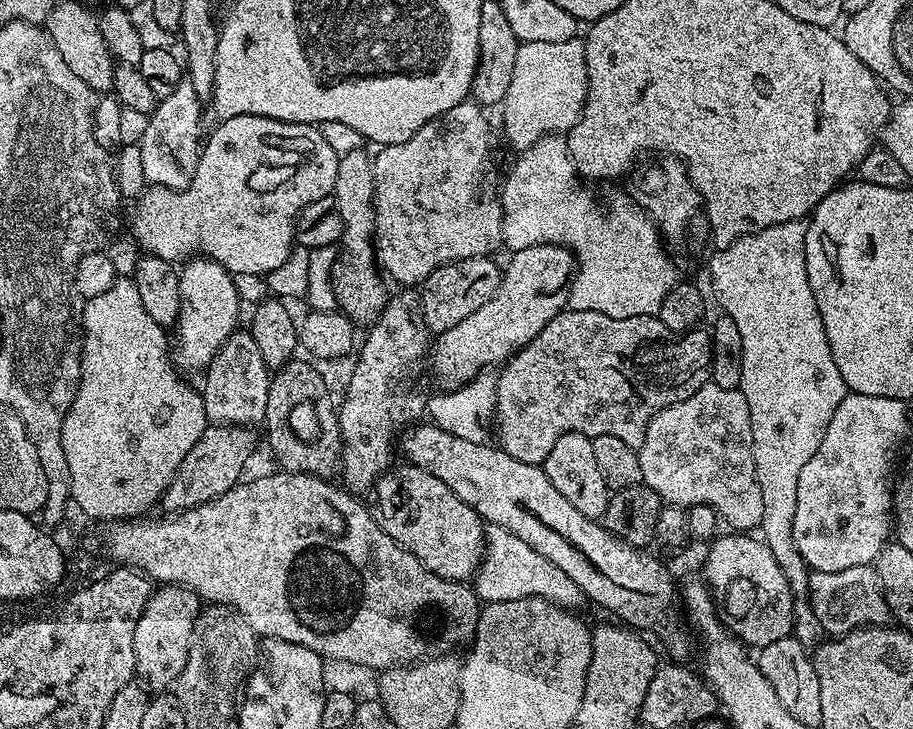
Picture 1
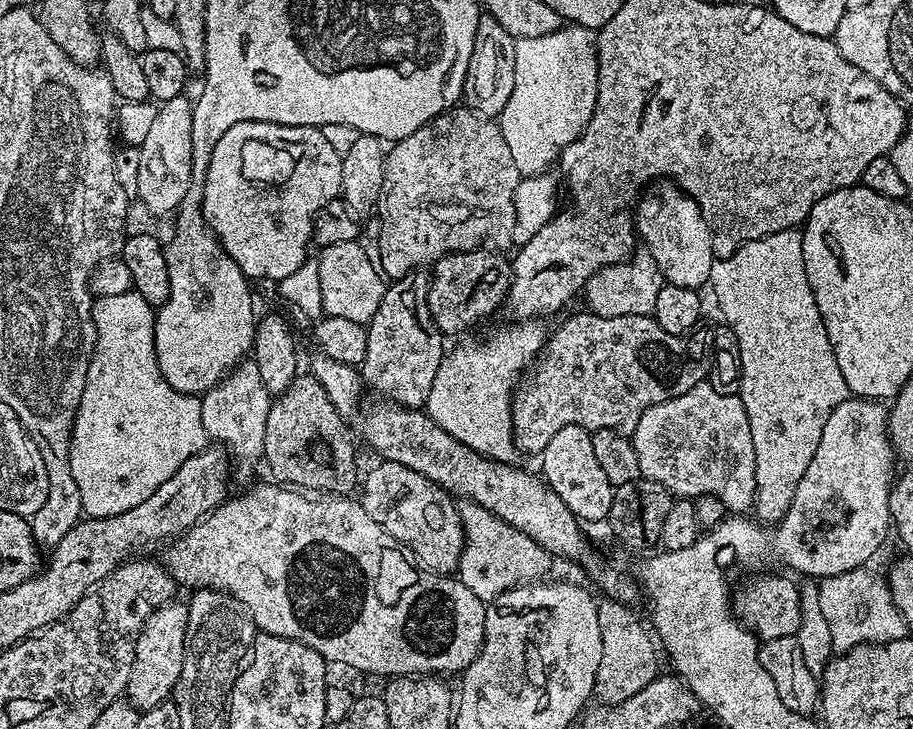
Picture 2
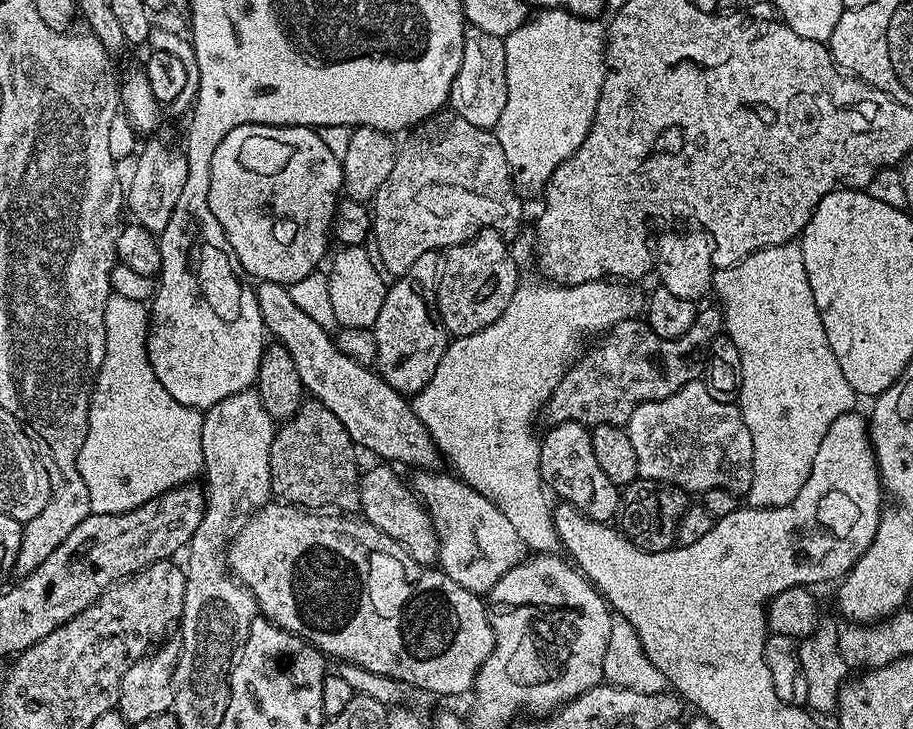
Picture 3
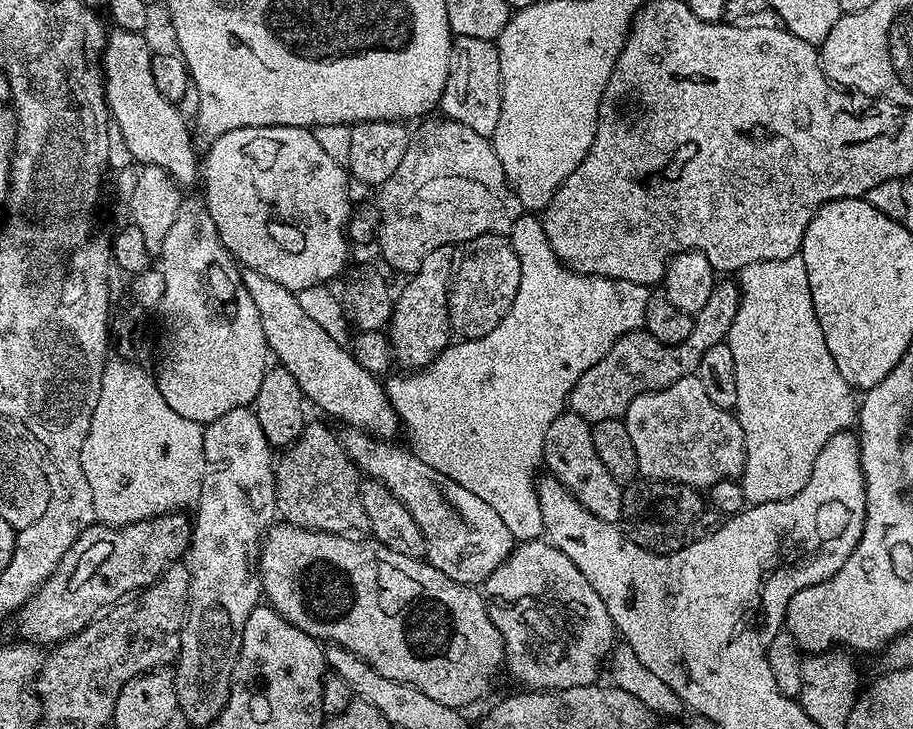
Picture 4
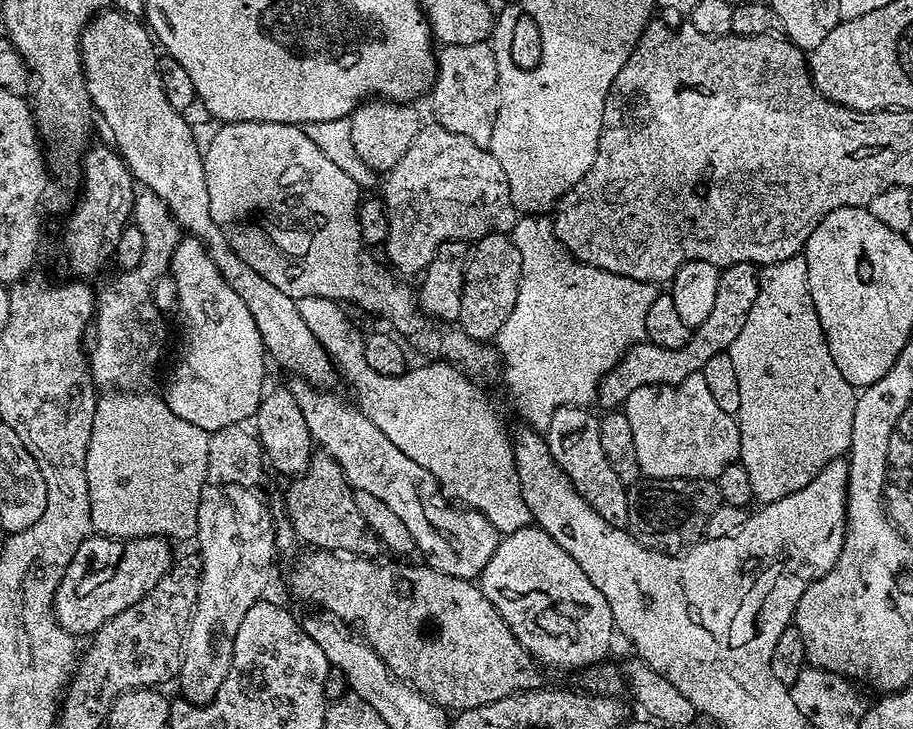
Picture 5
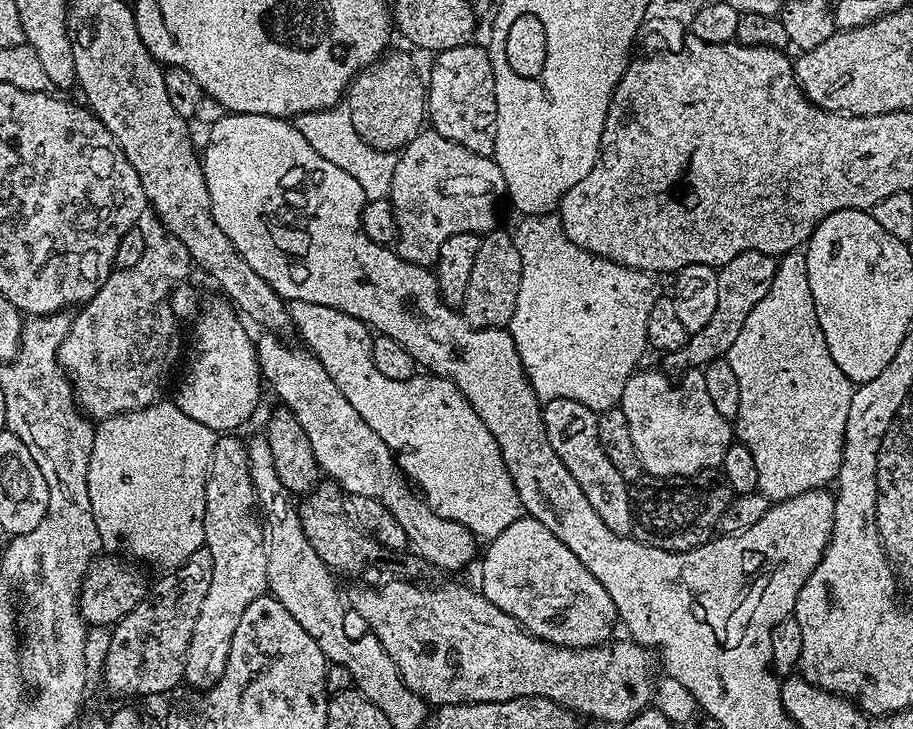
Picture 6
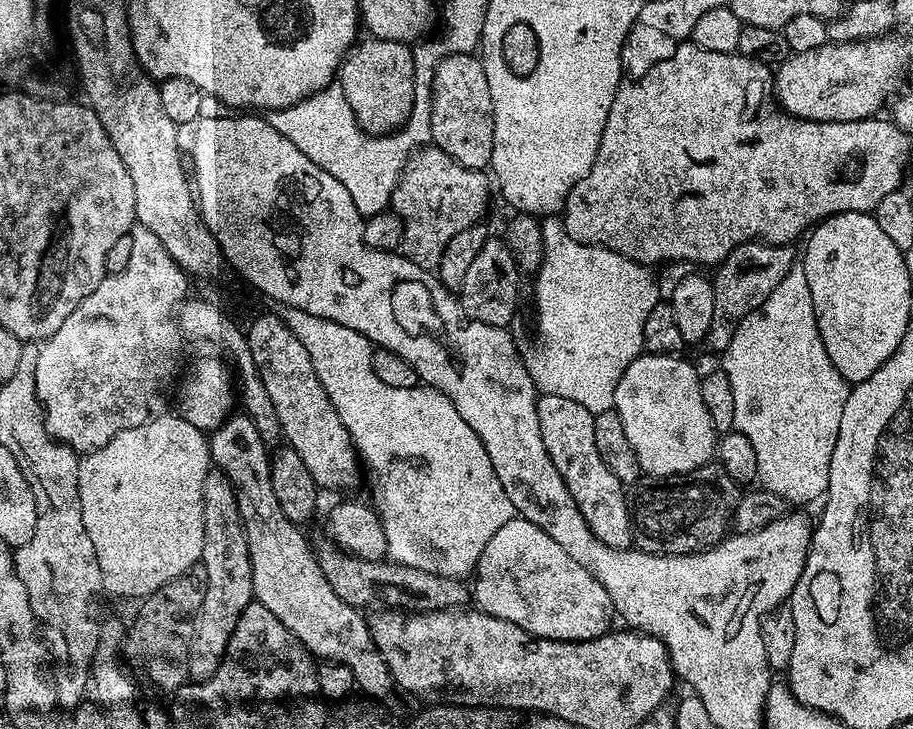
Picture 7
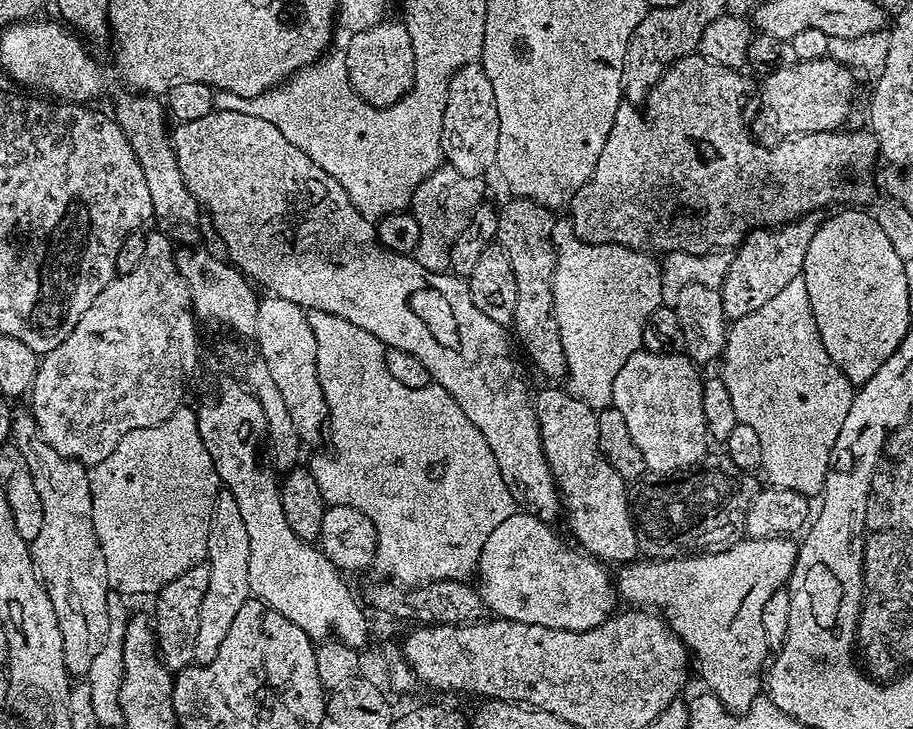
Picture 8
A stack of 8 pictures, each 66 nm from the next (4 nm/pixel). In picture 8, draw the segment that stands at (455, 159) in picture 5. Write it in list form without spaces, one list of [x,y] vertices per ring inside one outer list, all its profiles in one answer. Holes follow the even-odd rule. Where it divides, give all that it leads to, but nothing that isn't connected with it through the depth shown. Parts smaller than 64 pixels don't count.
[[[441,166],[430,173],[412,195],[410,211],[418,222],[420,241],[414,258],[418,266],[428,272],[448,272],[450,269],[450,246],[466,230],[474,210],[485,199],[483,183],[476,178],[468,178],[449,166]]]

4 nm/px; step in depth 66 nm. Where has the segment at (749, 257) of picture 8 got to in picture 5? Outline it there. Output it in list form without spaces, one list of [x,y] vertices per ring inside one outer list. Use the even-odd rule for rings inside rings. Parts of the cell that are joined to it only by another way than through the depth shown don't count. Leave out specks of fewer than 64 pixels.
[[[735,264],[723,269],[718,278],[718,294],[714,294],[714,306],[709,316],[692,329],[690,342],[686,342],[686,346],[678,346],[678,350],[647,342],[637,342],[626,349],[619,362],[605,372],[600,380],[598,404],[601,404],[601,409],[619,409],[624,399],[638,390],[638,386],[677,384],[690,378],[690,374],[703,372],[706,362],[710,362],[714,354],[727,352],[734,338],[738,338],[742,325],[746,323],[746,314],[750,314],[750,306],[754,306],[754,298],[758,298],[759,289],[760,273],[757,265]]]

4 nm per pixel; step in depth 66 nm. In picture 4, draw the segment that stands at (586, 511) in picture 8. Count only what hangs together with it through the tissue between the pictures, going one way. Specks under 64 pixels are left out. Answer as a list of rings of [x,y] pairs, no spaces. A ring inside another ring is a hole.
[[[565,410],[560,413],[558,418],[554,418],[554,422],[550,422],[550,430],[546,430],[544,439],[542,460],[545,465],[548,463],[547,471],[551,475],[557,476],[571,490],[574,498],[586,511],[594,514],[599,520],[605,520],[607,524],[619,525],[621,523],[624,510],[624,492],[621,481],[610,475],[606,466],[602,466],[602,458],[598,458],[598,454],[594,454],[592,425],[583,420],[577,412]]]

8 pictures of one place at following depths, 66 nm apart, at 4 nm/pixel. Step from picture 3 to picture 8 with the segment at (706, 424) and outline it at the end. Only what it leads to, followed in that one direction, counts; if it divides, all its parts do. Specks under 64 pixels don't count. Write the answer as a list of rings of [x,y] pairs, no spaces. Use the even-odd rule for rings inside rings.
[[[641,350],[630,354],[622,370],[618,370],[618,378],[614,378],[611,407],[622,410],[630,438],[642,450],[649,473],[683,472],[699,465],[709,451],[706,414],[702,414],[704,380],[699,371],[687,355],[650,354]]]

